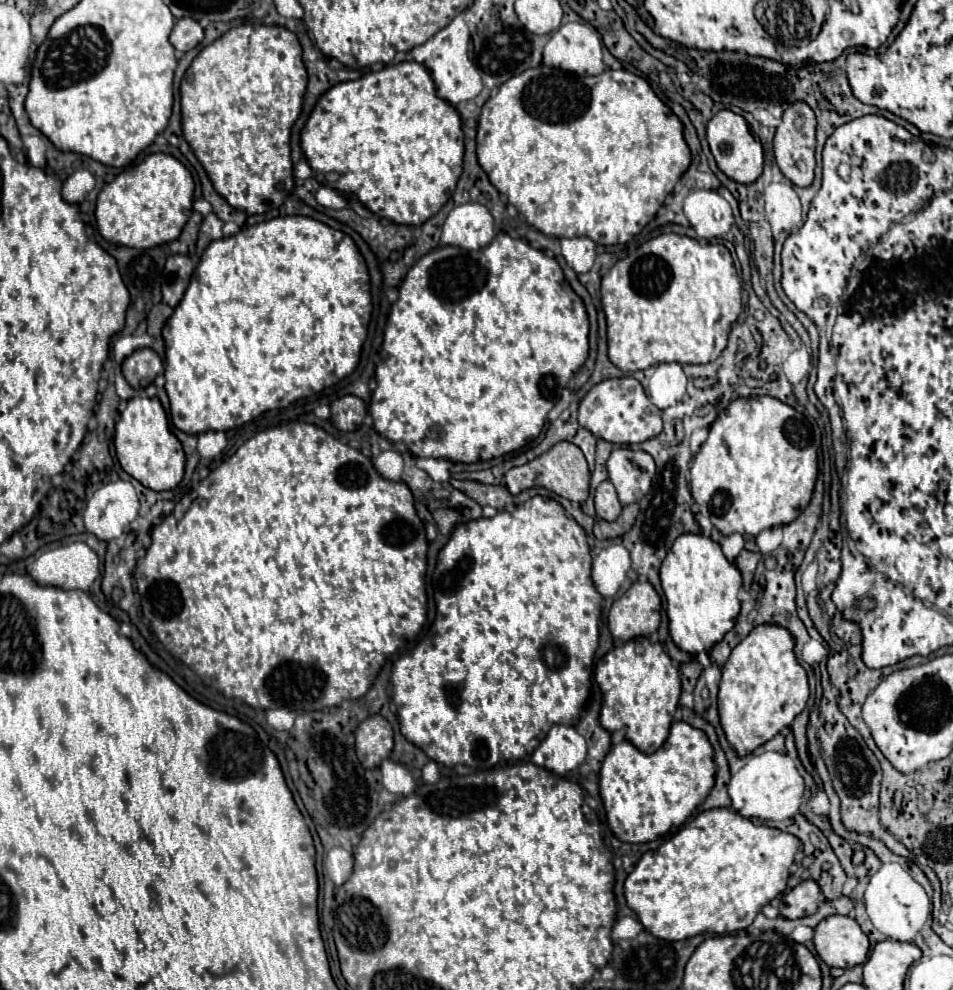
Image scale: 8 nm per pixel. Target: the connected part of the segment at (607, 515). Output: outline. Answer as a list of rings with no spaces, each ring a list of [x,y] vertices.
[[[603,481],[595,491],[595,509],[597,515],[605,521],[615,521],[623,509],[623,505],[617,499],[617,491],[611,481]]]

